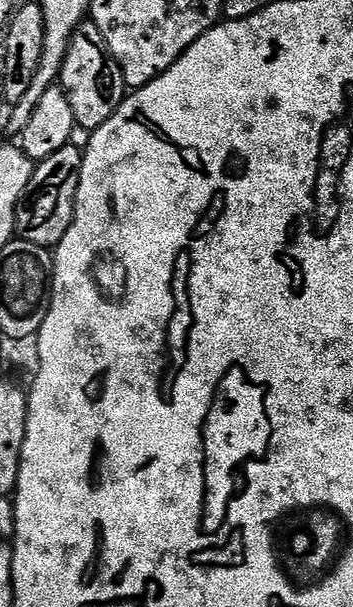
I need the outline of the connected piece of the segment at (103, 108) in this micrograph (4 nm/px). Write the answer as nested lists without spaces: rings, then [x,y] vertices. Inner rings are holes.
[[[83,23],[75,31],[59,81],[64,92],[69,95],[68,102],[71,103],[74,124],[87,133],[102,126],[127,96],[122,69],[111,56],[107,39],[103,39],[99,27],[92,23]]]

